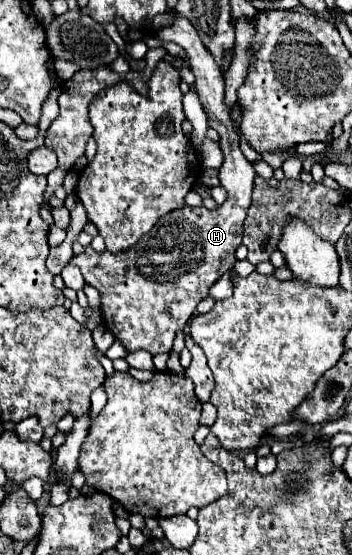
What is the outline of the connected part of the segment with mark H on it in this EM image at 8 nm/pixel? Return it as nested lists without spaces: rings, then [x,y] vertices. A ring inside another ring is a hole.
[[[176,16],[174,26],[158,32],[156,38],[176,42],[188,52],[192,72],[196,76],[194,86],[208,116],[208,126],[220,134],[218,144],[224,152],[224,164],[218,170],[218,178],[226,188],[228,198],[216,210],[184,206],[162,216],[150,234],[142,236],[130,250],[122,254],[96,252],[86,246],[82,254],[74,254],[70,260],[70,264],[80,268],[84,282],[100,292],[104,326],[114,334],[114,340],[120,342],[126,352],[148,350],[150,354],[172,350],[176,332],[186,328],[186,322],[194,316],[198,302],[206,298],[210,286],[234,266],[234,252],[242,244],[242,224],[250,206],[256,176],[252,164],[244,158],[238,146],[238,134],[232,126],[230,108],[224,102],[224,74],[214,56],[202,44],[192,22]]]

